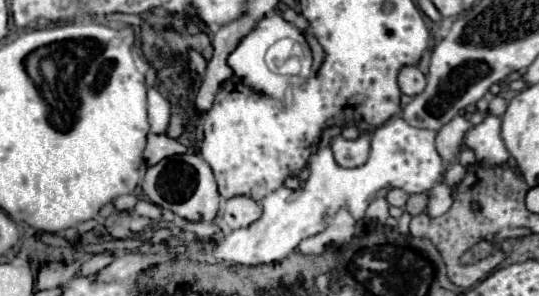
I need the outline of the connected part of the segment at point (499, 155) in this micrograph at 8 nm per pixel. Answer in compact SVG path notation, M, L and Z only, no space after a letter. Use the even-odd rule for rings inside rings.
M487 113L479 125L471 125L463 137L463 147L471 149L479 163L485 165L501 165L507 163L509 151L503 145L499 135L501 119L497 115Z

